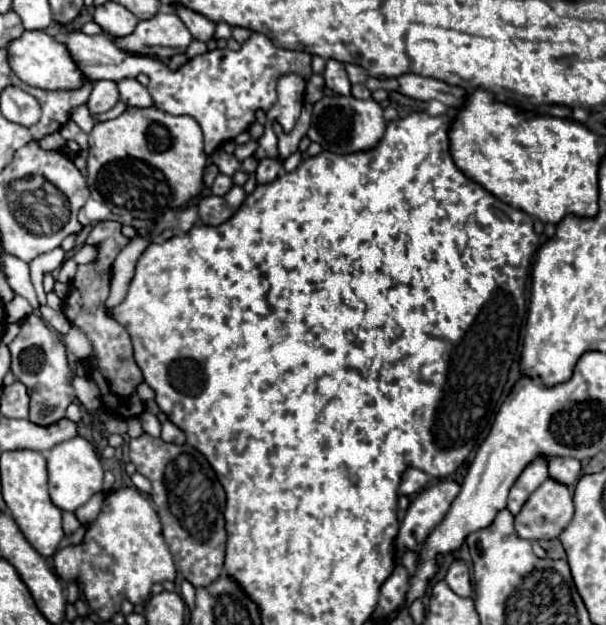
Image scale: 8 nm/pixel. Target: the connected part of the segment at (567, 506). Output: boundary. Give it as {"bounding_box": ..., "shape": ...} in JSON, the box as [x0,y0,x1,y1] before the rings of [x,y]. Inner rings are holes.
{"bounding_box":[515,478,573,540],"shape":[[[547,478],[515,516],[515,532],[527,540],[557,538],[573,518],[573,498],[567,486]]]}

